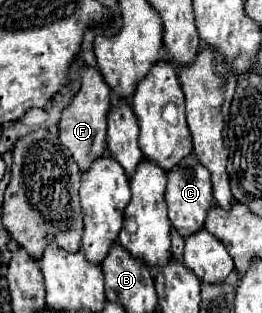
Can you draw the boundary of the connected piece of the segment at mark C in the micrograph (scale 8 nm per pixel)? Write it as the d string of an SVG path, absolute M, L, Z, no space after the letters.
M193 153L183 157L183 161L179 161L179 165L175 165L175 169L167 171L165 201L169 207L169 219L171 219L173 227L179 231L179 235L187 237L203 227L205 215L207 215L209 207L215 205L215 199L213 199L209 171L199 163L199 159Z

